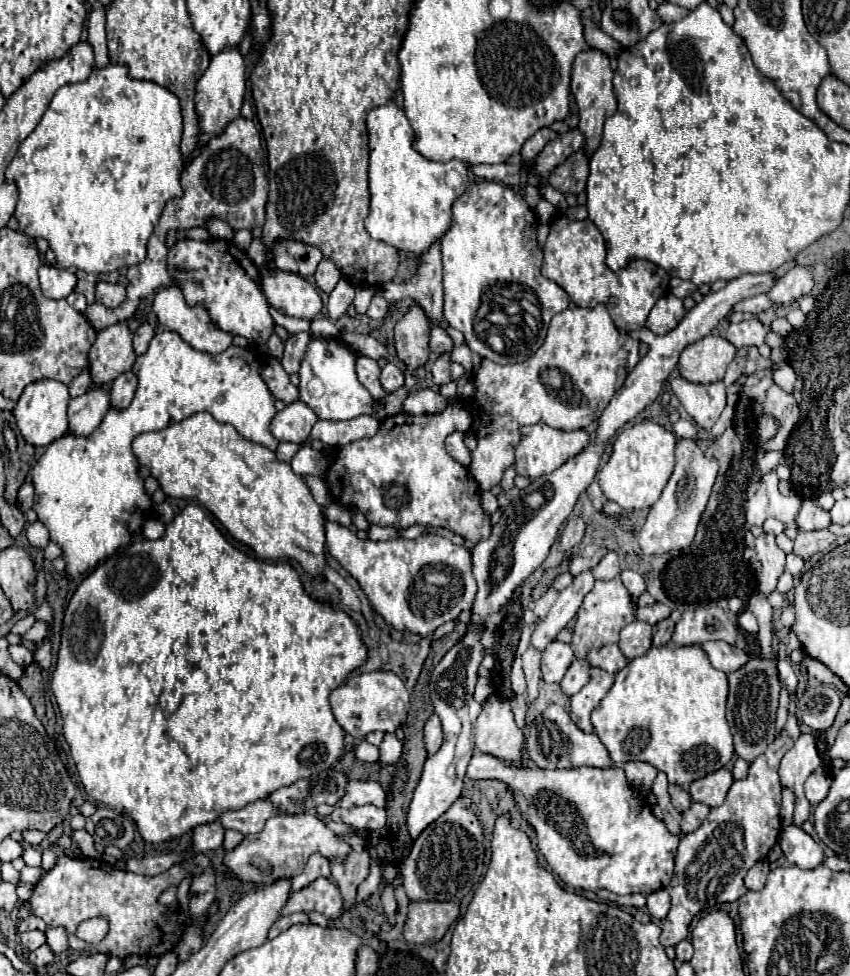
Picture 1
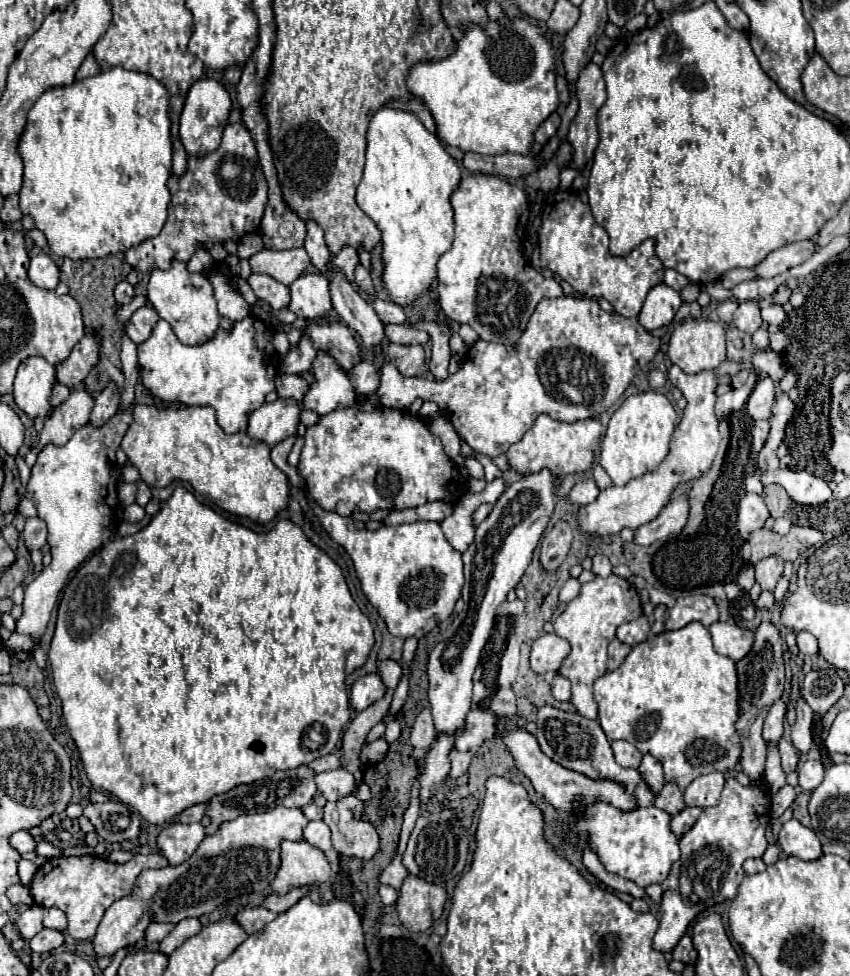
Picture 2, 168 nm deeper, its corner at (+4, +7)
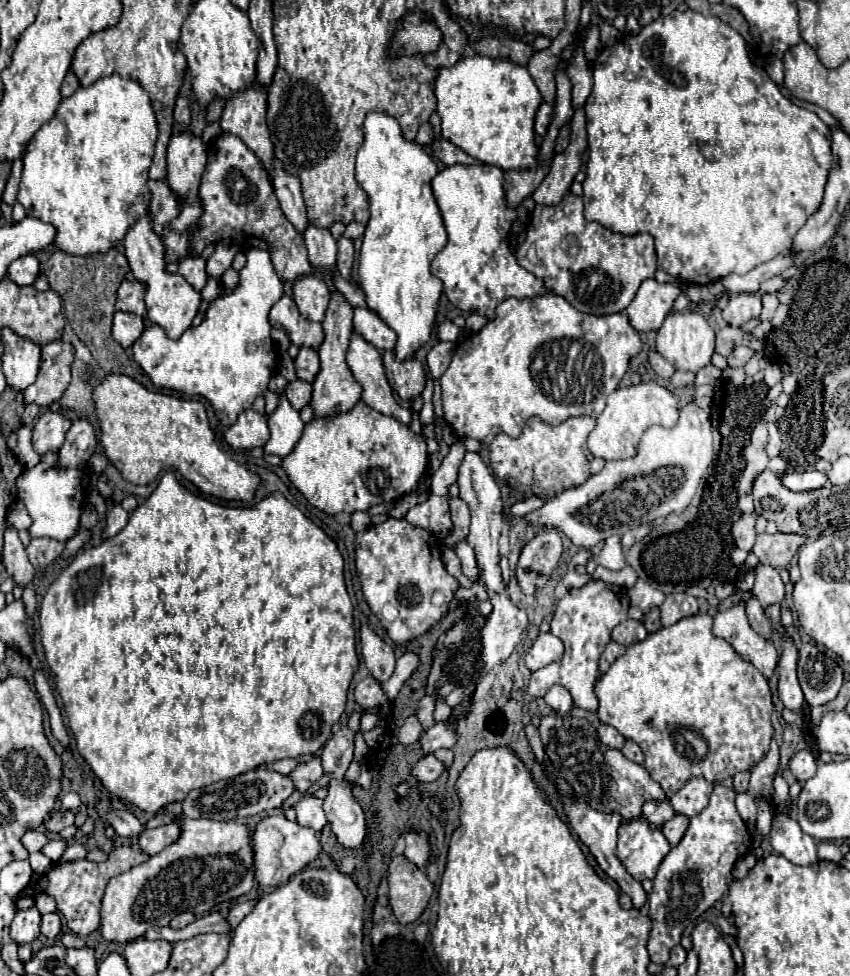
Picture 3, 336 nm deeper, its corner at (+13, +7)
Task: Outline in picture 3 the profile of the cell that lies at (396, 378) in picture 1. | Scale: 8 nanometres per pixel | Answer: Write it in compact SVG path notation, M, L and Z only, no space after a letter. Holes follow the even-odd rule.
M334 292L326 310L326 318L322 322L324 326L324 342L318 350L320 354L320 372L316 374L314 382L312 382L312 406L314 406L314 414L316 416L336 416L340 412L348 412L352 410L352 406L356 406L356 402L360 402L362 398L362 390L360 384L356 382L356 378L352 376L352 372L348 370L348 364L344 362L344 352L346 346L350 342L350 334L352 334L352 312L354 308L344 300L344 296L340 292Z

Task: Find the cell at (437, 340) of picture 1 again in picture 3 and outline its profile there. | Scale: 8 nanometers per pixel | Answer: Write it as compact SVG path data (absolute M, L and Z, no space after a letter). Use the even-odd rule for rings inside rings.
M354 308L354 330L380 352L396 348L396 332L368 308Z

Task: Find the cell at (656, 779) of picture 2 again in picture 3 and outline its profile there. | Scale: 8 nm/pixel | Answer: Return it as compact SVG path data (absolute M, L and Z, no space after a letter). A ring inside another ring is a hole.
M626 740L624 748L622 748L622 754L624 754L628 760L636 762L636 764L642 764L642 762L644 762L644 754L642 754L640 746L638 746L636 742L632 742L632 740Z

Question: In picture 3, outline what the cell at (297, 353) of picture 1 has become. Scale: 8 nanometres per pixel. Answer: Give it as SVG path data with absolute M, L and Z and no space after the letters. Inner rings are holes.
M300 348L294 364L296 364L296 376L298 376L300 380L312 382L312 378L314 378L316 372L320 370L318 352L312 350L312 348Z

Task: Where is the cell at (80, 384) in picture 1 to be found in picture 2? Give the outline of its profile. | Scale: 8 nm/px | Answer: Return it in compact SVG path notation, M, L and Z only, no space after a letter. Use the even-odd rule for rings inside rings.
M55 384L53 386L53 392L51 392L51 398L49 398L49 404L51 406L59 406L63 404L67 398L69 398L69 388L67 386L61 386L61 384Z

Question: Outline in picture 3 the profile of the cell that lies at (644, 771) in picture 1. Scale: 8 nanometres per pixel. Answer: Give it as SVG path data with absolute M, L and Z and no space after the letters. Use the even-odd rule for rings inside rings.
M604 724L598 726L598 738L600 738L602 744L606 744L608 748L614 748L614 750L622 750L622 746L624 746L624 742L626 742L624 736L622 736L616 728L604 726Z

